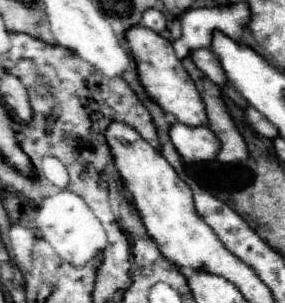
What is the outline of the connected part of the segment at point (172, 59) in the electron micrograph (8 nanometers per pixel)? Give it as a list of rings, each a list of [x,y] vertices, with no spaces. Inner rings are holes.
[[[133,26],[127,30],[127,44],[129,44],[131,54],[135,58],[137,76],[139,76],[143,90],[147,92],[147,98],[157,102],[165,114],[175,116],[179,122],[183,122],[187,126],[207,124],[205,104],[203,104],[193,80],[183,70],[181,60],[175,56],[171,42],[161,38],[157,32],[153,32],[145,26]]]

